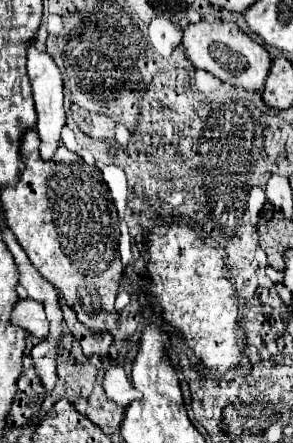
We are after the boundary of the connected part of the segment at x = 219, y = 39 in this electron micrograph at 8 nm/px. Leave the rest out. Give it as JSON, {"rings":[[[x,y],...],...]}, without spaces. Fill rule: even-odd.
{"rings":[[[202,20],[198,24],[188,24],[184,28],[182,44],[188,60],[196,70],[206,70],[216,78],[220,78],[222,82],[240,86],[244,90],[256,90],[256,92],[264,90],[264,82],[272,66],[270,56],[262,44],[248,38],[234,22],[208,24]]]}

